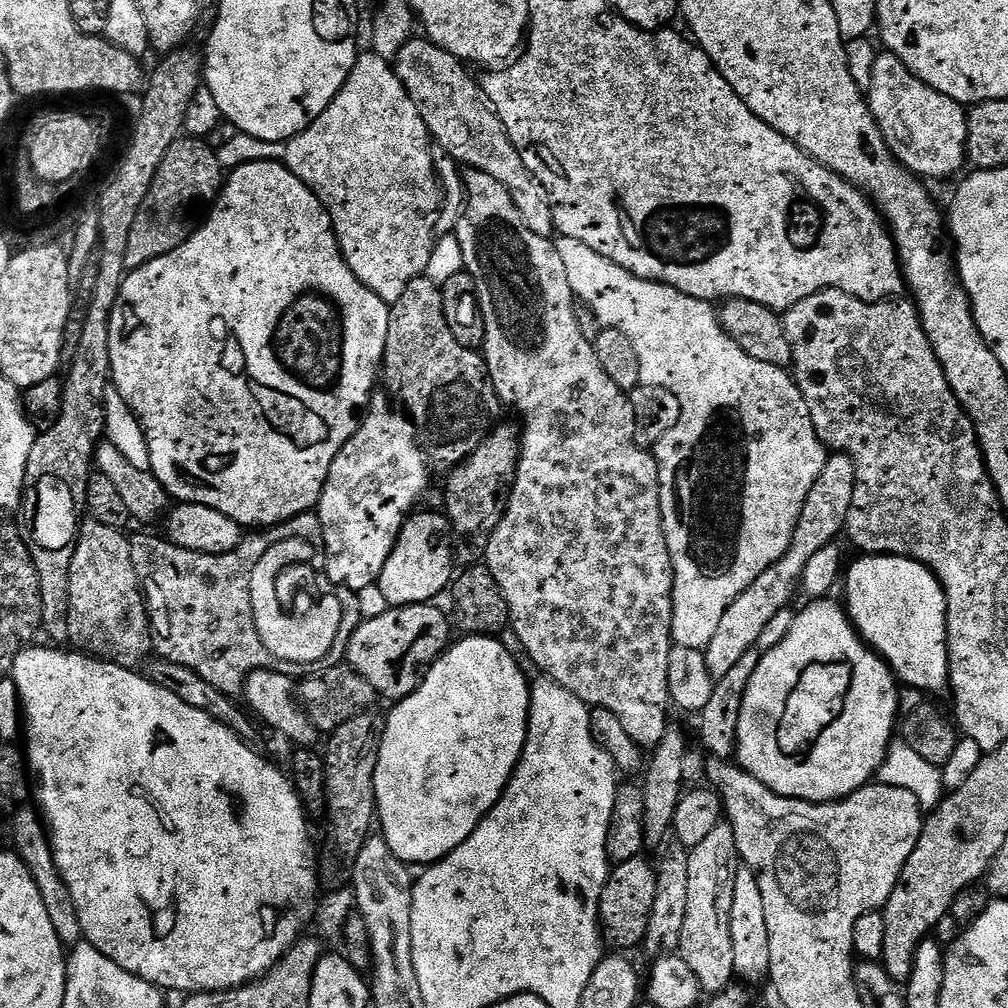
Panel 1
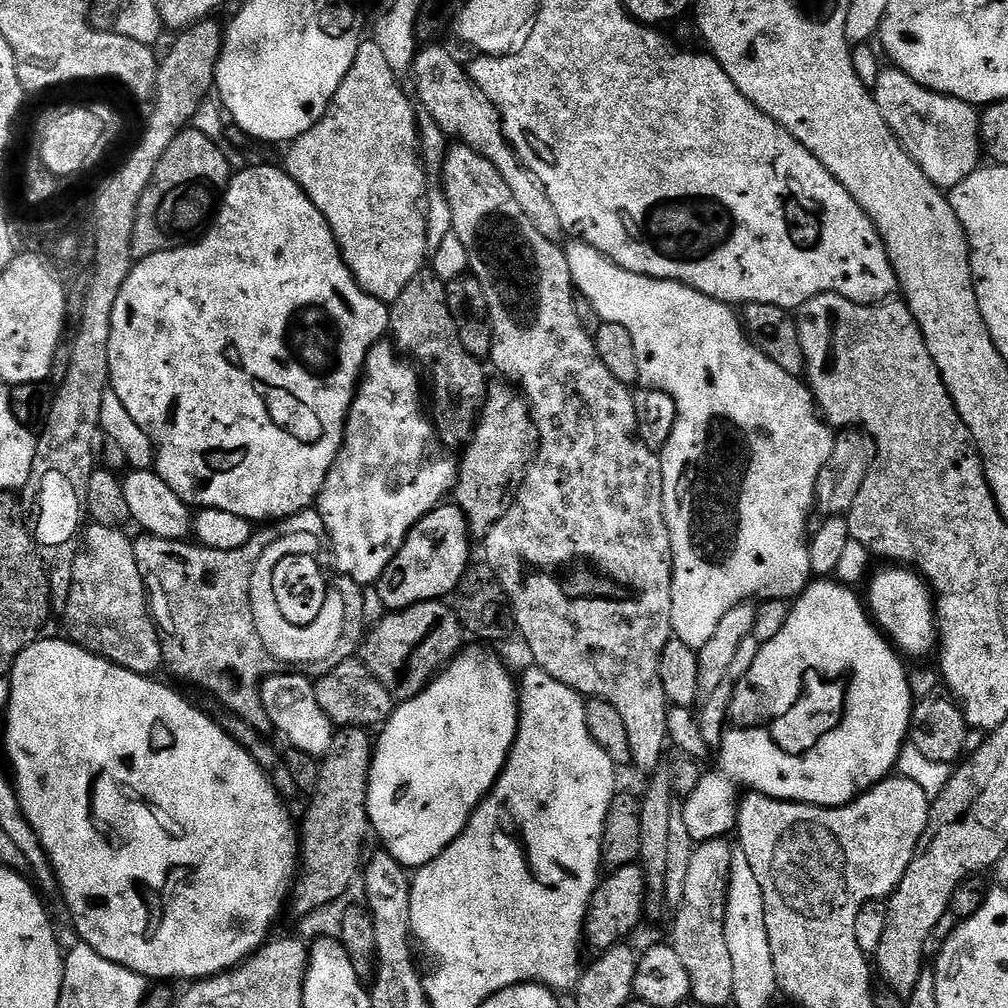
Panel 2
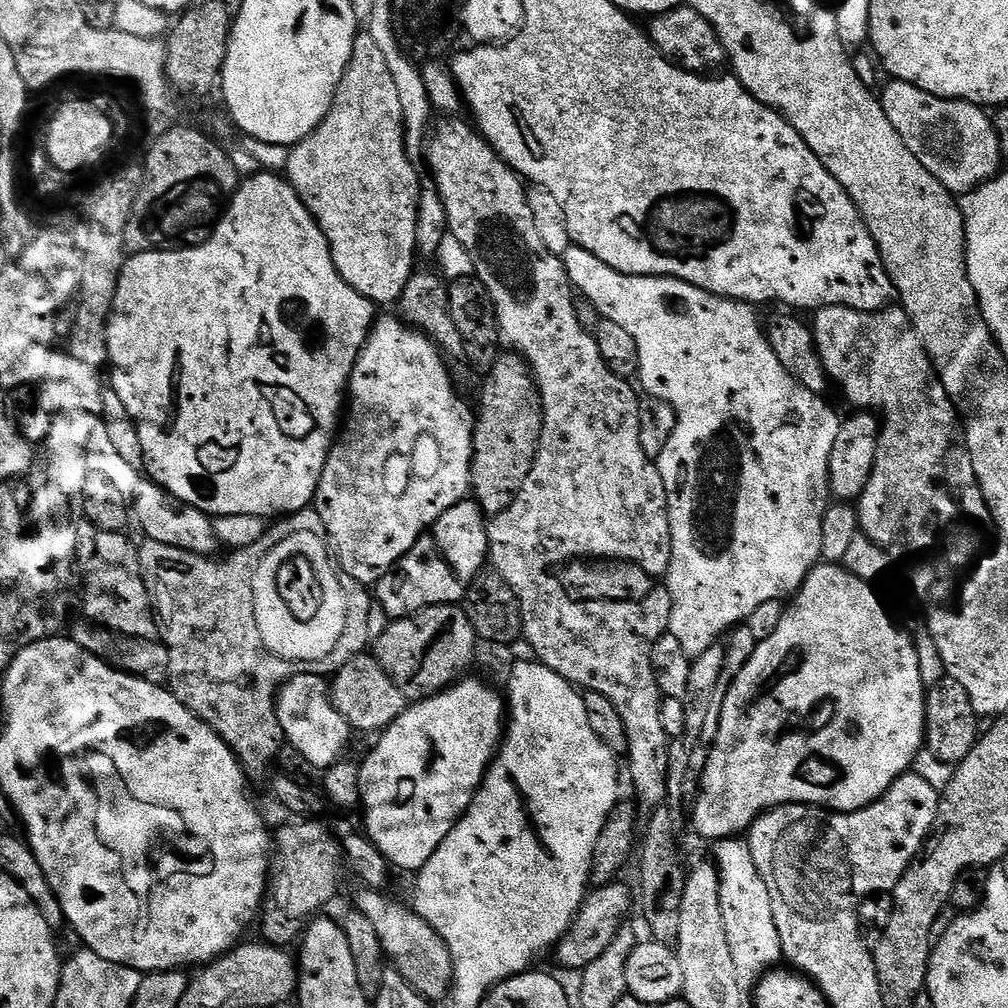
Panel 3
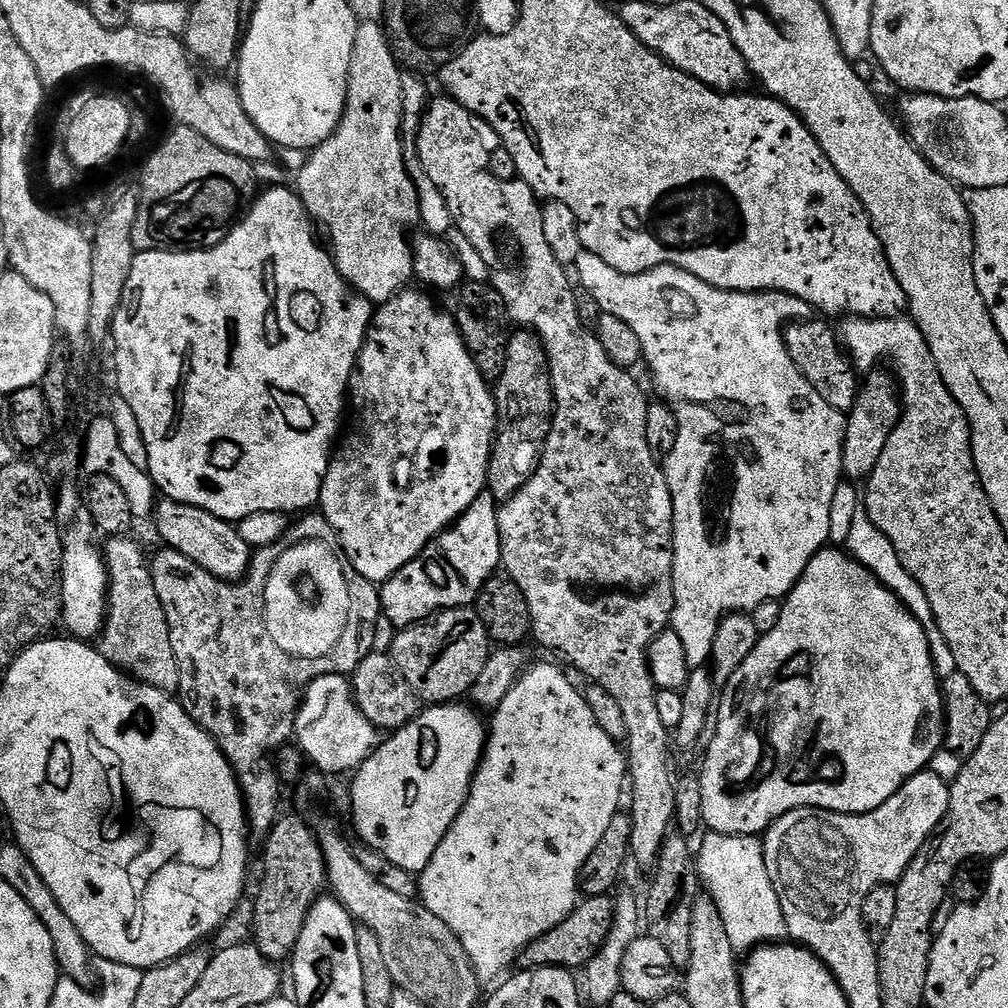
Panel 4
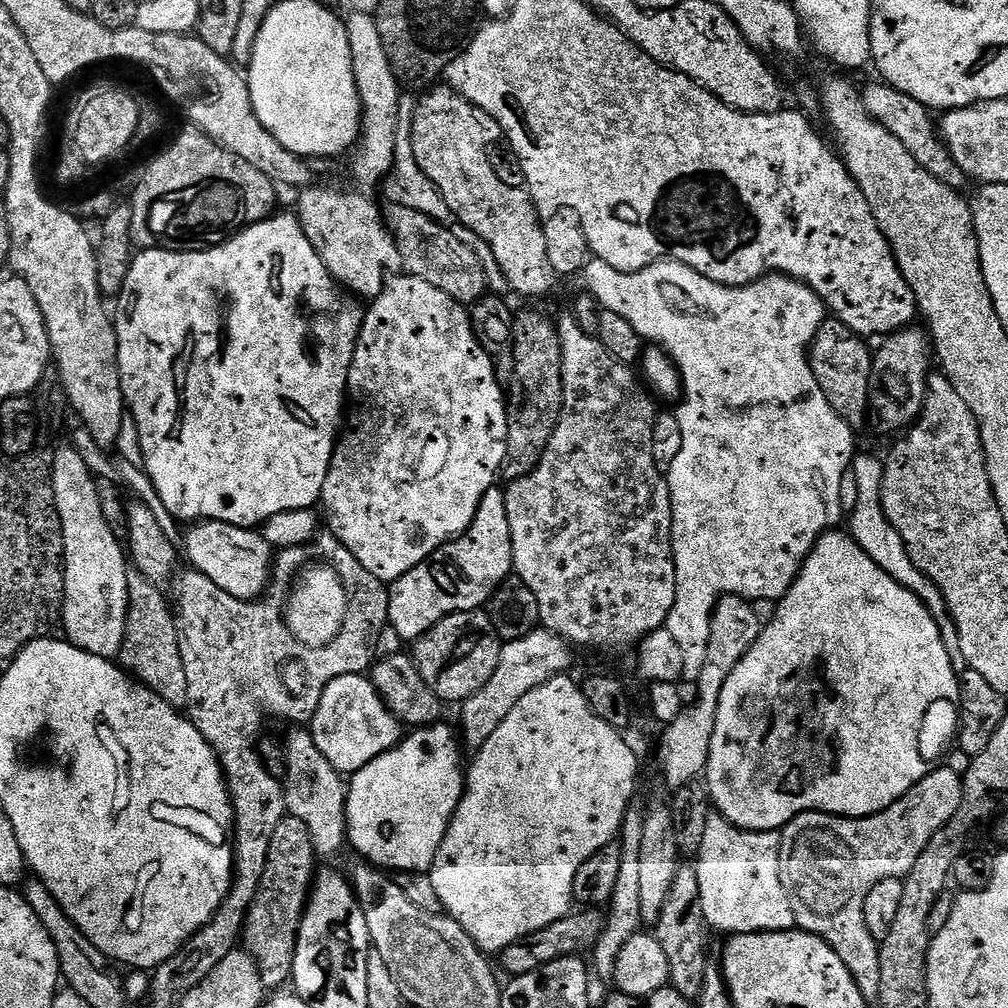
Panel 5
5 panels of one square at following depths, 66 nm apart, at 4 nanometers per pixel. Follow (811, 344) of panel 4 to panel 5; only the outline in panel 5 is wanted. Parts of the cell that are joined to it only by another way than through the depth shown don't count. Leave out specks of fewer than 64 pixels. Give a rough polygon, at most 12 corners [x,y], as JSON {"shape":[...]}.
{"shape":[[828,318],[810,349],[814,378],[856,430],[870,416],[873,353]]}

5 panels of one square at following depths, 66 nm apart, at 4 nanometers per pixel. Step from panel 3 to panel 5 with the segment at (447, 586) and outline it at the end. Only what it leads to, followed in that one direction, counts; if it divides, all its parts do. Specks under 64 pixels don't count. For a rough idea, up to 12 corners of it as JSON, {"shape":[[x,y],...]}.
{"shape":[[503,487],[471,526],[391,581],[388,622],[415,642],[483,609],[513,575]]}

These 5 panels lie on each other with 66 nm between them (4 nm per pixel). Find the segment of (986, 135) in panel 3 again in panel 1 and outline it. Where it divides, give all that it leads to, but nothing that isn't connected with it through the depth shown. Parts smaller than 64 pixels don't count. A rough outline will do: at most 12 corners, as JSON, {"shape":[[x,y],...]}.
{"shape":[[893,52],[866,99],[889,150],[921,178],[968,155],[965,105]]}

